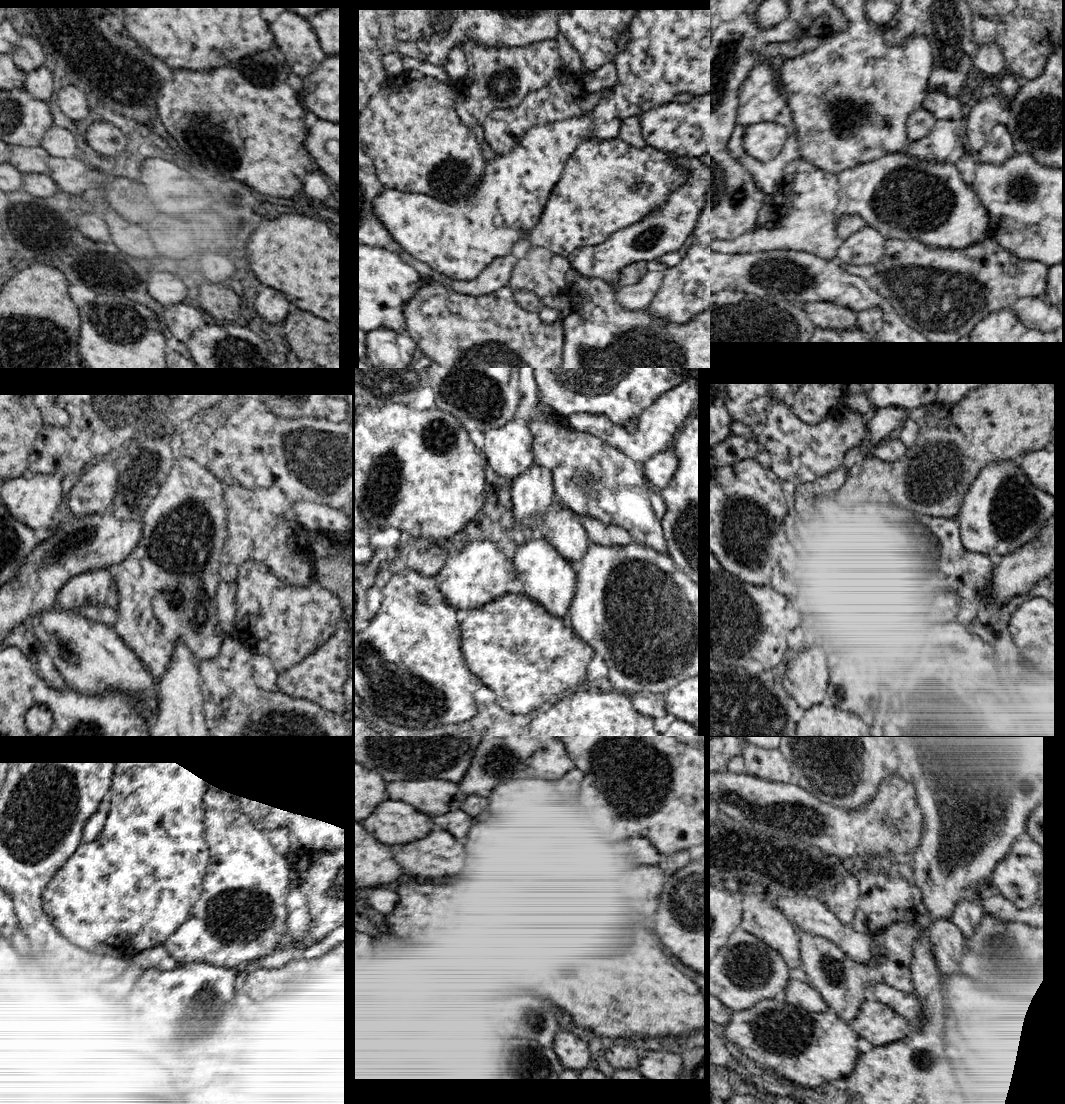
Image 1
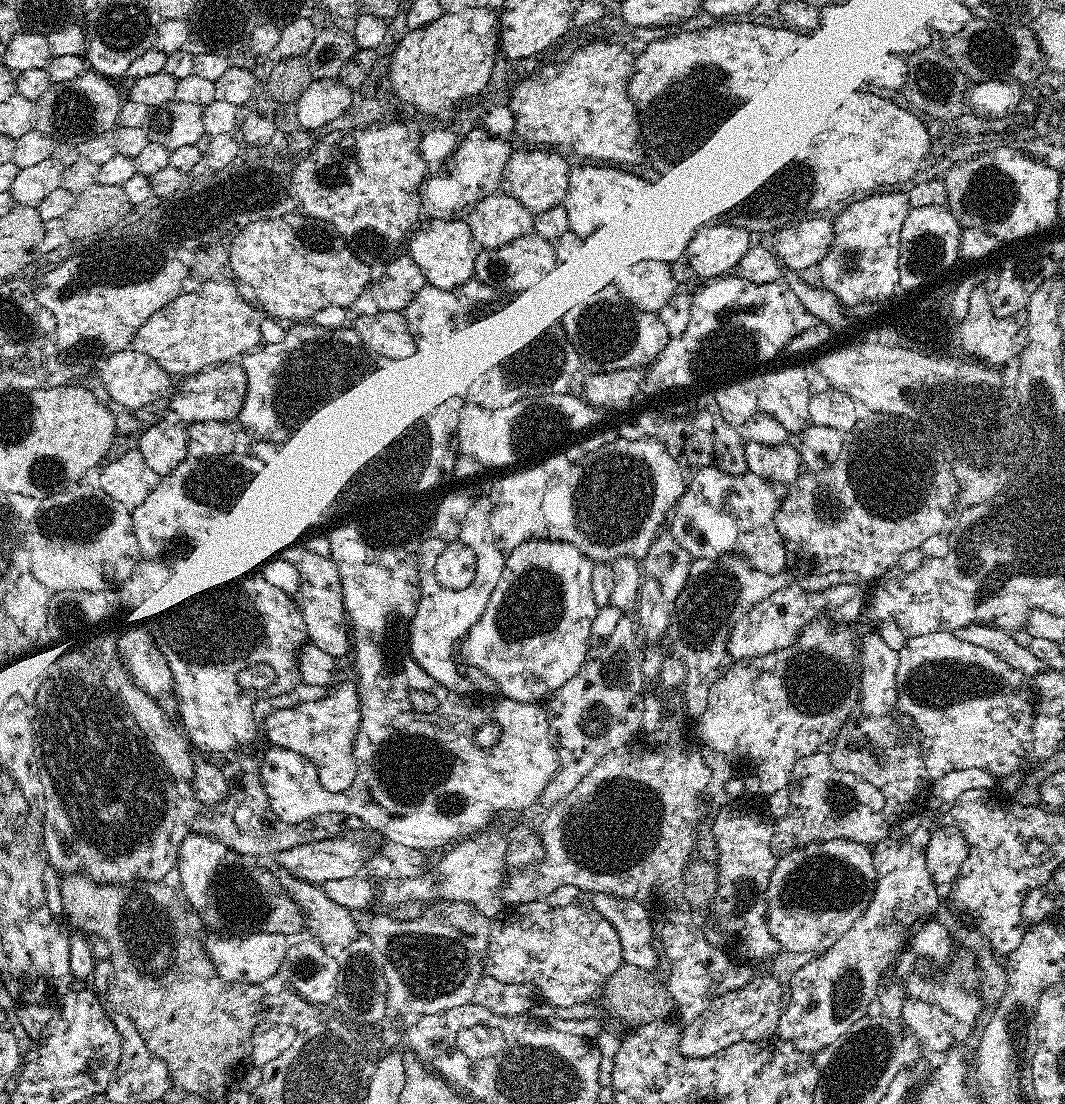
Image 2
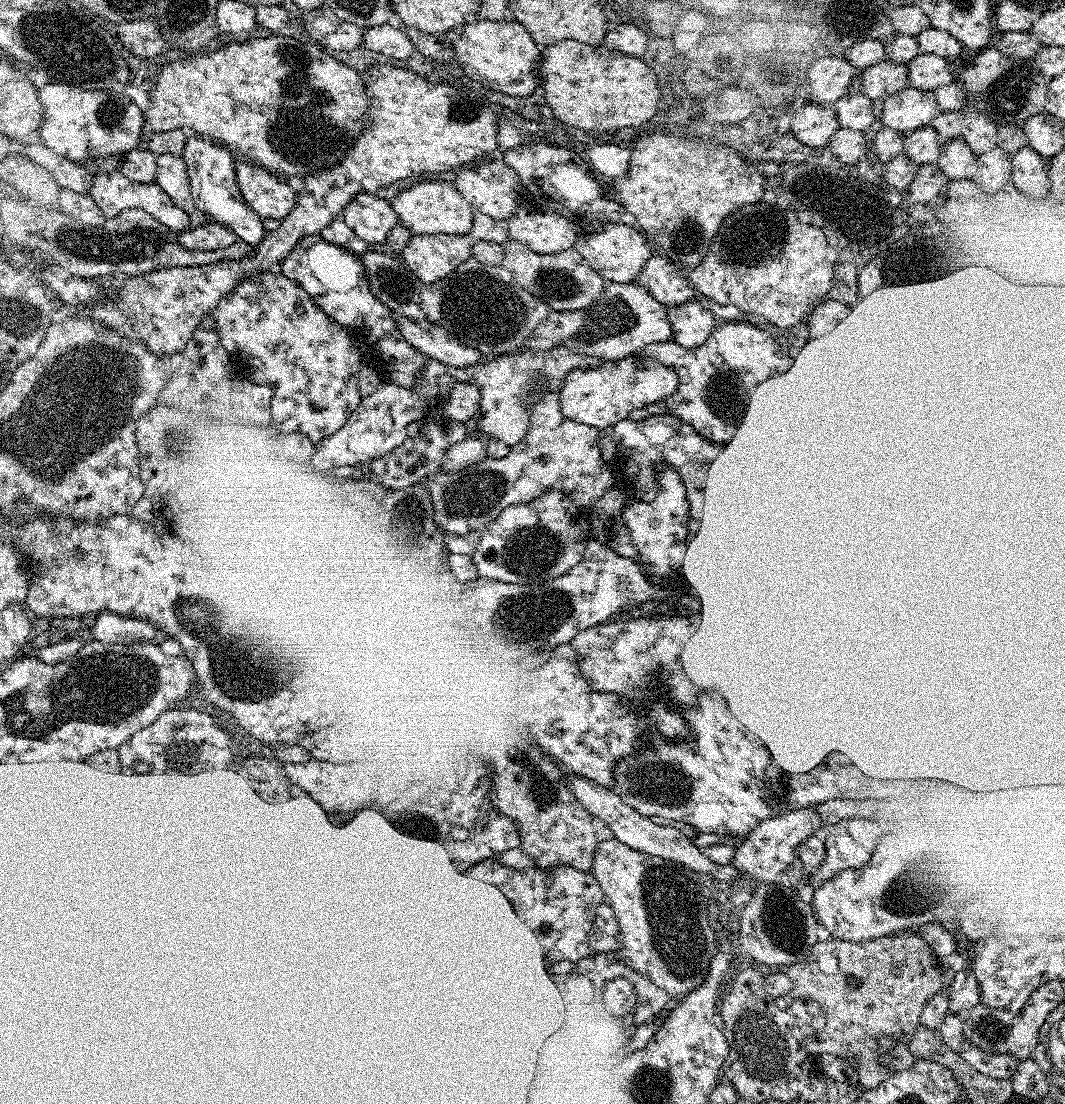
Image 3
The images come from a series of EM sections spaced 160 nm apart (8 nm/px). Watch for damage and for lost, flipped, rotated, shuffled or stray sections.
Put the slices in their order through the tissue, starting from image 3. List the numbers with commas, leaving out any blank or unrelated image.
3, 2, 1

